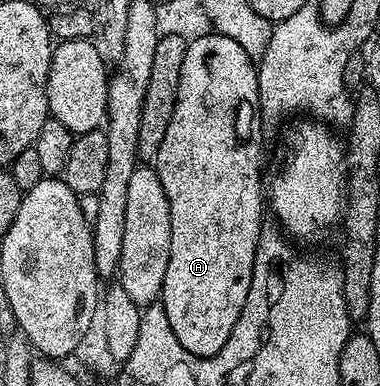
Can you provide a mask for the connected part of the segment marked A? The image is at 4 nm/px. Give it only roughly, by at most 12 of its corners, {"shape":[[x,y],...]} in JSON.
{"shape":[[188,40],[154,167],[158,300],[185,352],[226,346],[266,216],[257,65]]}

